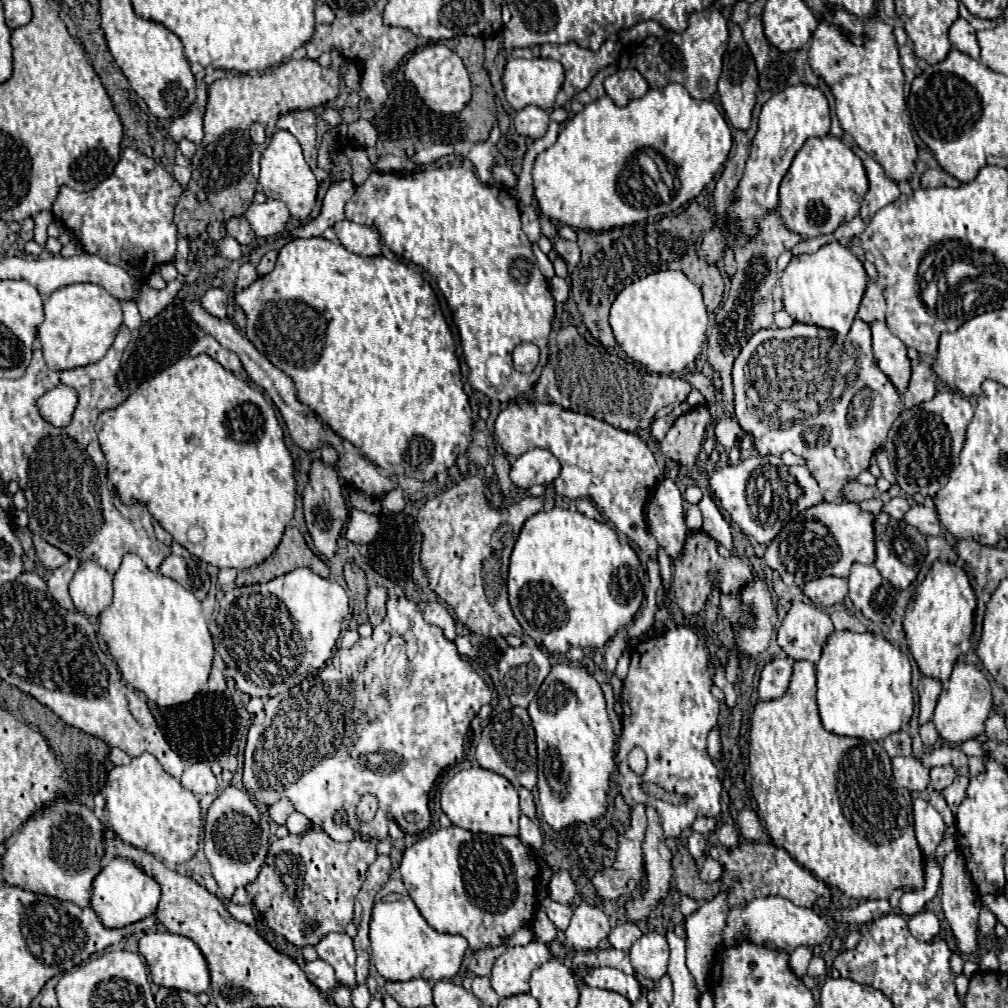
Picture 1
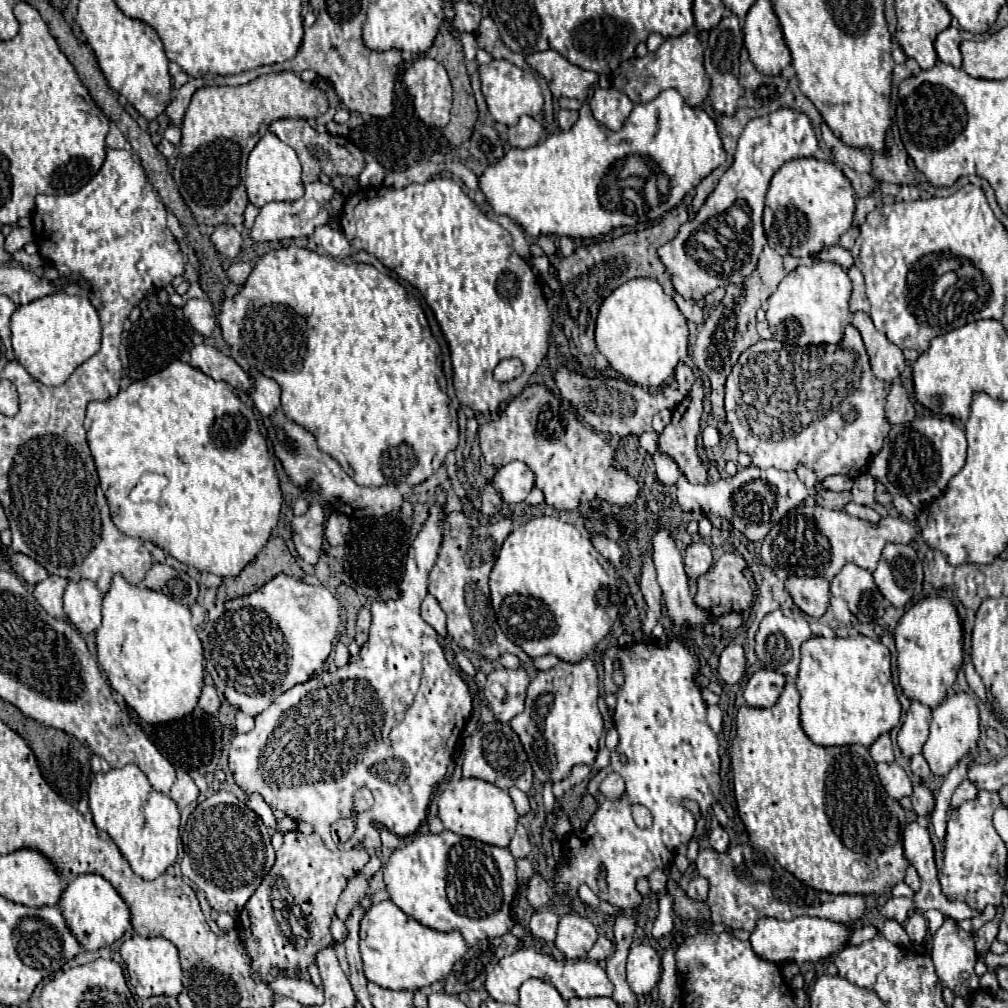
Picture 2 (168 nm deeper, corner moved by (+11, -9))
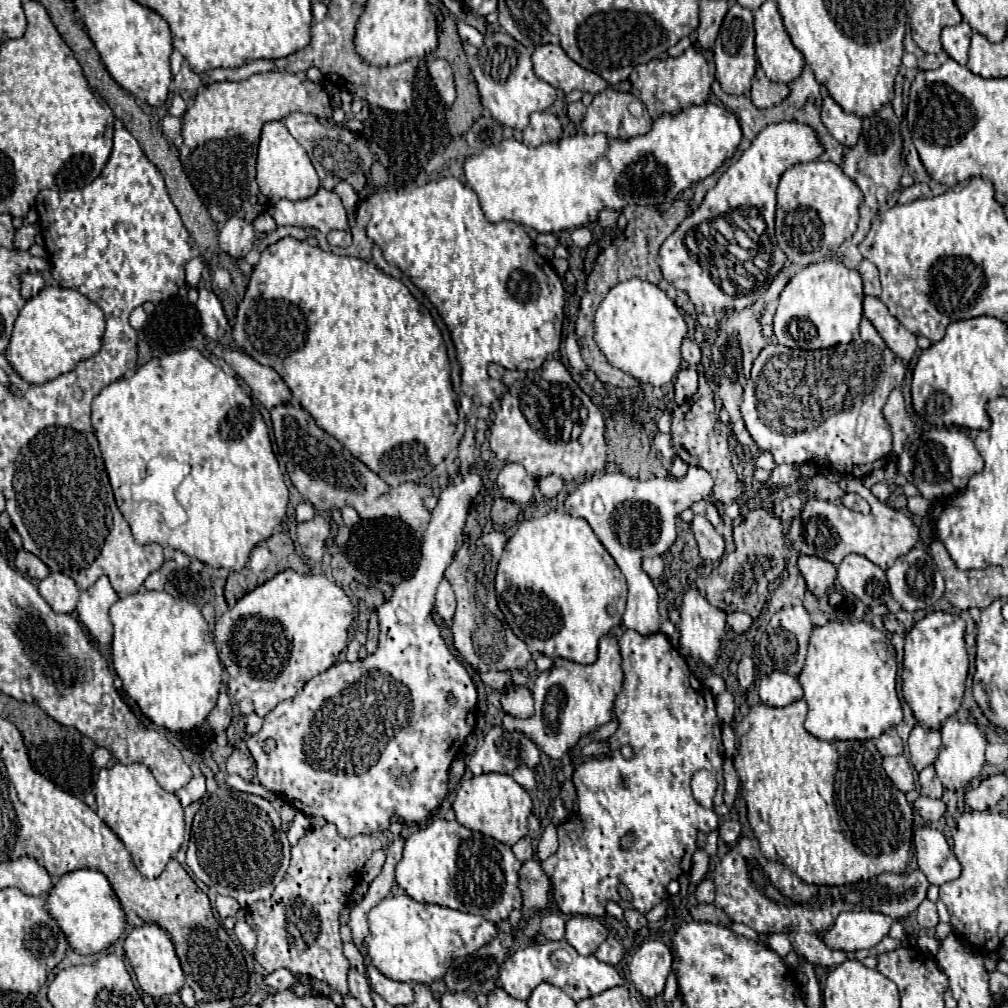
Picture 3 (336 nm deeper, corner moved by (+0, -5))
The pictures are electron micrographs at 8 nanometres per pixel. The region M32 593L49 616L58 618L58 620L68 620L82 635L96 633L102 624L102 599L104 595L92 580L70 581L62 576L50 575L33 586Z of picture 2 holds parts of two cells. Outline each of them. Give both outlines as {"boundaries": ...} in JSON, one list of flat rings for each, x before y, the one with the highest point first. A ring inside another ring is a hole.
{"boundaries":[[[50,575,39,584,33,586,33,596,45,612,58,620,66,619,63,604,63,594,68,585,69,579,62,576]],[[69,580,62,597,66,620,82,635,96,633,102,624,103,597,92,580]]]}

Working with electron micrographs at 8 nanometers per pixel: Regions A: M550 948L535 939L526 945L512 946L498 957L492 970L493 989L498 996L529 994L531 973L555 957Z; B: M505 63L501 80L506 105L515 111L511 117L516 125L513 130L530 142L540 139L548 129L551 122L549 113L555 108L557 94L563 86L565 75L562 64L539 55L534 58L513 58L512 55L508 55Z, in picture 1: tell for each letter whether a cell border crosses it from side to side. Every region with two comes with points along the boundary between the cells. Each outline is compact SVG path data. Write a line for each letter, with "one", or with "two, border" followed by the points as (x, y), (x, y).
A: one
B: two, border (515, 112), (529, 104), (534, 104), (549, 112)

